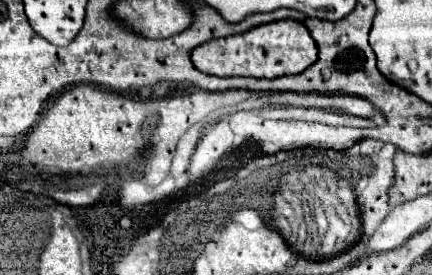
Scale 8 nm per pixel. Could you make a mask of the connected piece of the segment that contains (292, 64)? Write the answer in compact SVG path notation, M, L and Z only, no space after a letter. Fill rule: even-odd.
M277 20L255 26L243 34L217 38L197 46L191 52L197 70L211 76L253 76L253 78L279 78L299 74L317 62L317 44L303 22Z

